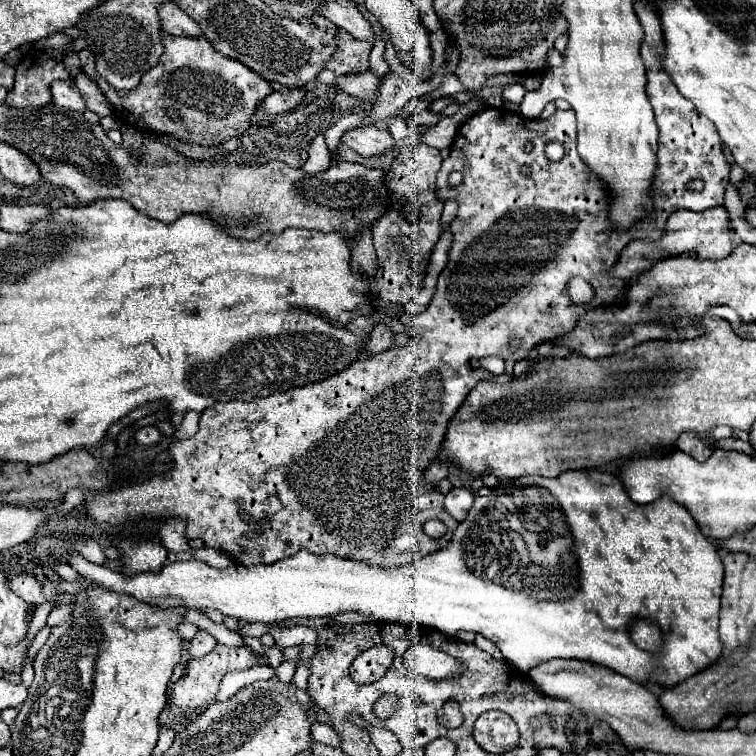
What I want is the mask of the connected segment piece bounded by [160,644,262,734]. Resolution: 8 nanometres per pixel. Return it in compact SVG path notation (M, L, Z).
M216 644L212 652L208 652L206 656L202 658L192 658L188 662L188 676L182 678L182 682L174 682L172 690L170 690L170 702L166 704L166 708L162 710L160 714L160 726L162 728L174 728L176 734L182 734L182 730L186 728L186 724L190 724L190 720L194 722L194 718L198 718L202 712L204 712L204 704L214 700L216 694L218 694L218 688L220 688L220 682L222 678L228 674L228 672L234 672L234 670L248 670L248 668L254 668L258 666L260 662L260 656L258 652L254 652L252 648L248 646L224 646L224 644Z

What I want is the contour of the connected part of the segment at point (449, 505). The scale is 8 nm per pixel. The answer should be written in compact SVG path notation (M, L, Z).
M454 486L454 488L444 496L444 508L446 508L448 514L450 514L454 520L458 520L458 522L468 514L472 502L474 502L474 494L472 494L468 488L464 488L464 486Z

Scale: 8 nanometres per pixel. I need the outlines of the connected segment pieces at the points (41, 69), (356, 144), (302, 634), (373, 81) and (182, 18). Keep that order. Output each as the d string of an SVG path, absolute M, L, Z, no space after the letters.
M46 52L28 56L16 66L16 82L8 90L6 104L16 108L46 106L52 102L50 86L56 80L72 80L64 62L54 60Z
M364 126L364 128L348 130L342 136L342 142L348 144L352 150L356 150L360 156L370 158L374 154L392 148L392 134L378 130L376 126Z
M270 626L270 634L274 636L276 644L282 648L296 644L312 644L312 646L318 644L318 630L308 626L290 626L290 628Z
M370 70L364 74L348 74L348 76L340 76L336 80L336 86L342 88L344 92L348 92L350 96L356 98L366 98L370 94L376 92L376 88L380 86L380 80L376 74L372 74Z
M166 2L160 6L160 18L164 32L172 36L194 36L194 38L202 36L200 26L188 14L184 14L174 2Z

